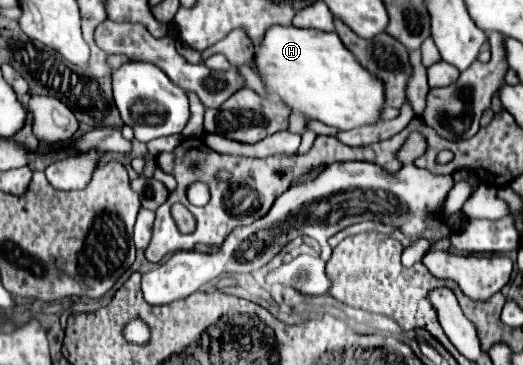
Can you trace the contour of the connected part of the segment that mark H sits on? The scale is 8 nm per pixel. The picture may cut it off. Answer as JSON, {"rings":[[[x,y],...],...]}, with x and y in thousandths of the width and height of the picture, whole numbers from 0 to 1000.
{"rings":[[[526,66],[499,104],[484,153],[484,181],[511,263],[530,258],[556,307],[572,307],[648,356],[717,340],[736,285],[732,225],[675,159],[641,88]]]}

